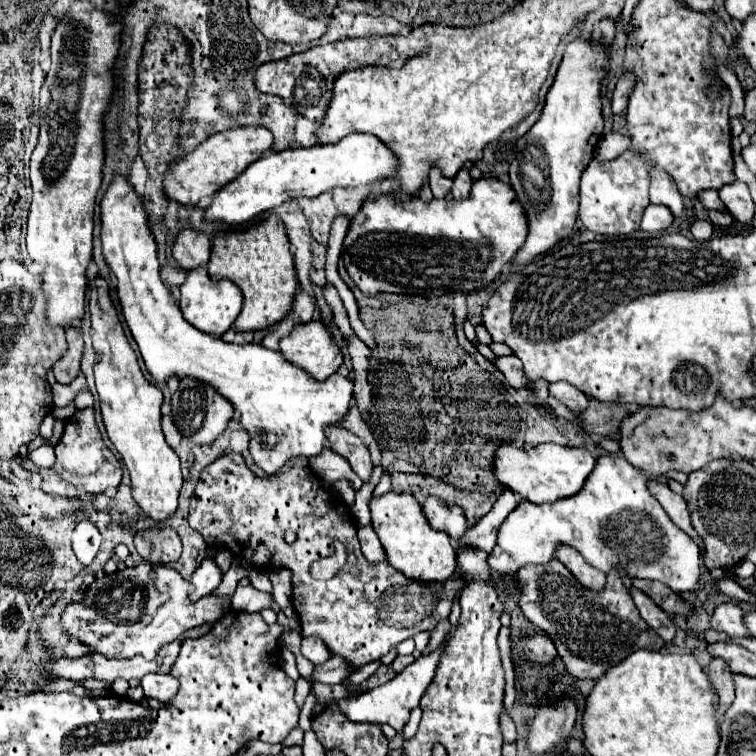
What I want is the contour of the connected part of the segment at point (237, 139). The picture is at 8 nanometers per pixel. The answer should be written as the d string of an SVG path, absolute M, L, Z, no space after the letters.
M234 127L228 131L220 131L200 143L192 153L176 159L164 175L164 191L166 197L178 201L184 207L198 205L204 197L214 195L224 183L230 183L264 151L272 149L272 133L264 127Z

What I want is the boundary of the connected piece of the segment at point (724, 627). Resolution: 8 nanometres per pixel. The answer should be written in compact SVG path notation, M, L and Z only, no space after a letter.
M722 603L712 613L712 627L716 631L728 633L728 637L750 637L742 623L744 611L734 603Z

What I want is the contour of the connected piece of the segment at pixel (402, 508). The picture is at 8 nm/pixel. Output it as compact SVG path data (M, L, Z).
M388 491L382 497L374 497L370 501L372 511L372 527L378 533L382 547L386 549L386 559L392 567L408 575L408 579L416 581L438 581L444 583L456 571L456 551L450 543L450 537L442 531L434 531L428 527L418 501L408 493Z

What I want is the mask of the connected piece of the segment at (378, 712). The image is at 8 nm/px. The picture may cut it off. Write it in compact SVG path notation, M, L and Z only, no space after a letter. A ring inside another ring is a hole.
M450 635L444 637L444 643L430 651L430 653L424 653L422 657L418 657L412 665L408 665L402 673L398 673L394 679L390 679L386 685L380 685L380 687L374 687L362 695L356 695L356 697L348 697L348 699L338 699L338 701L324 701L320 703L322 709L330 707L330 705L338 705L338 709L350 719L350 721L356 721L356 723L388 723L390 727L394 727L398 733L404 729L404 725L408 723L408 717L410 717L410 711L414 707L418 707L420 703L420 697L424 695L424 691L428 689L428 685L432 683L434 679L434 673L436 673L436 667L440 663L440 653L444 651L444 645L448 641Z

